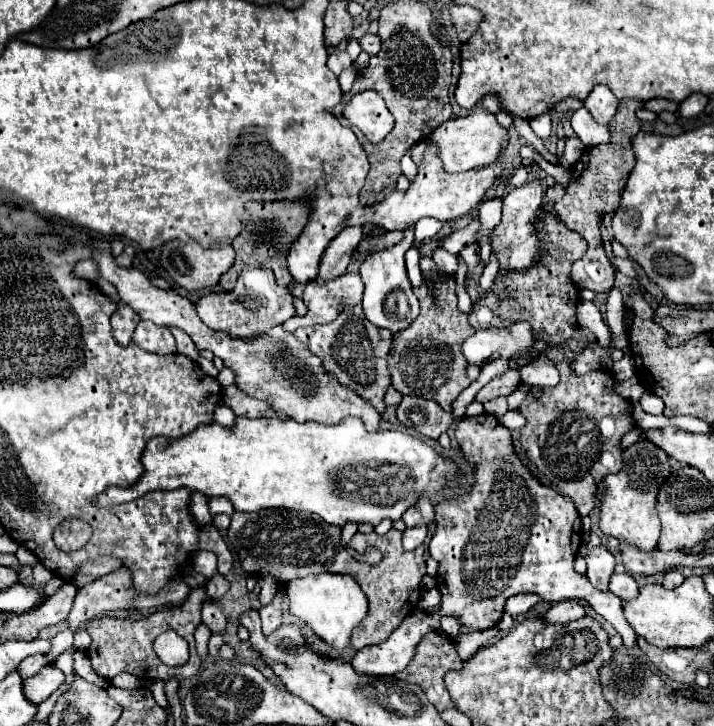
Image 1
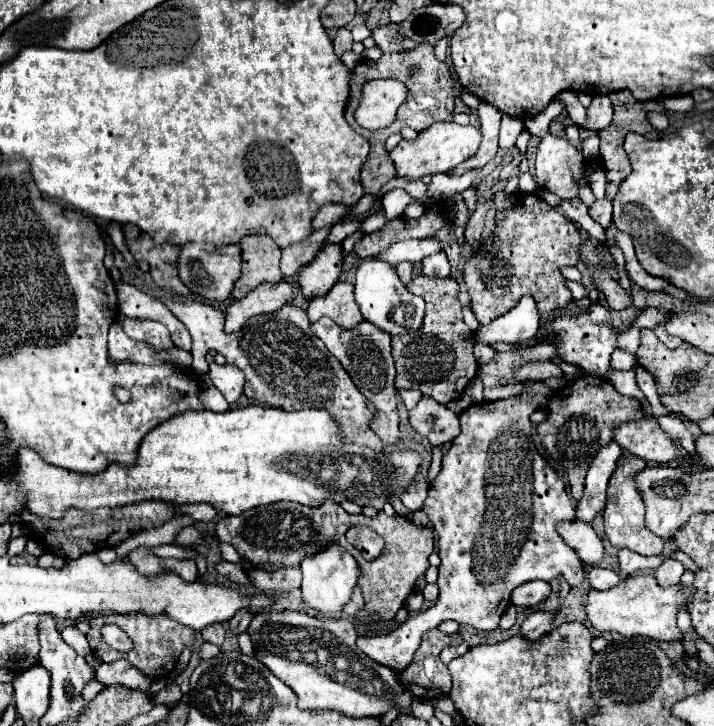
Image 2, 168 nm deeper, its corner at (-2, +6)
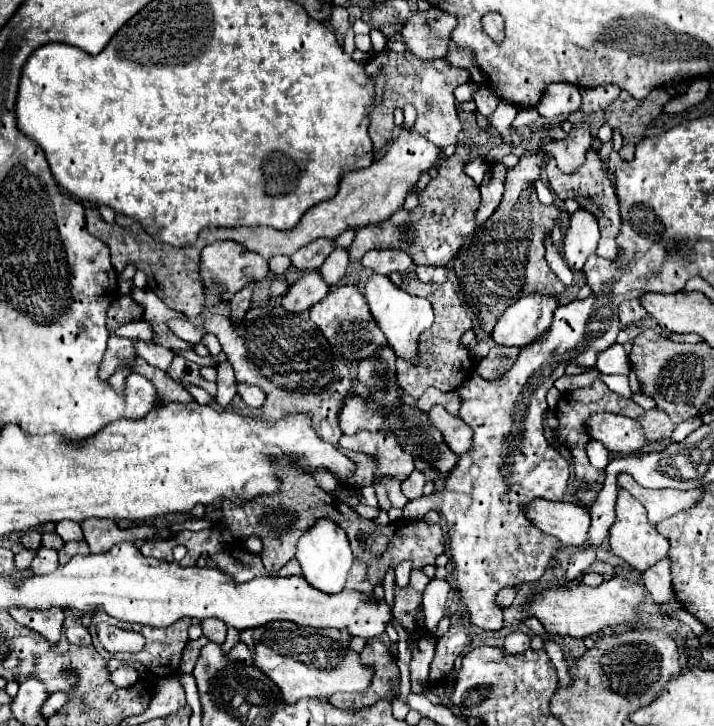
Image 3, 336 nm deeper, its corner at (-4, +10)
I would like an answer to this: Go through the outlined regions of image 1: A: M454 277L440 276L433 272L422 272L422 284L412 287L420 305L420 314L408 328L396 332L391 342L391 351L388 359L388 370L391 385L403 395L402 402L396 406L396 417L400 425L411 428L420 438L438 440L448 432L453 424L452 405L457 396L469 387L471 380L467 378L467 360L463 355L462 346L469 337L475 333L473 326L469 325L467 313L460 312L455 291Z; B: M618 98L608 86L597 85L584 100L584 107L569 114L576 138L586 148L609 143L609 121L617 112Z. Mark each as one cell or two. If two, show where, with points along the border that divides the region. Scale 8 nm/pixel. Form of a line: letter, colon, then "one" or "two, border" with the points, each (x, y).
A: two, border (403, 395), (416, 395), (432, 399), (443, 409), (450, 412)
B: two, border (584, 106), (596, 121), (607, 125)

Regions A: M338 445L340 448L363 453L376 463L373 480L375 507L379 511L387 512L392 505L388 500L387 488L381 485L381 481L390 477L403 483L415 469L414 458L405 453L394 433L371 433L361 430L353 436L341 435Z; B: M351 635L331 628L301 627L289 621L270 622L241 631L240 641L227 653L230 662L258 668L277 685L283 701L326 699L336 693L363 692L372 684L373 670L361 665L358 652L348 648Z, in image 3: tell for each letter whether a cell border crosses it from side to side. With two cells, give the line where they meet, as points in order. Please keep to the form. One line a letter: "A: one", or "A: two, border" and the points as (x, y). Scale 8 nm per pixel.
A: one
B: two, border (239, 641), (246, 646), (253, 665)

